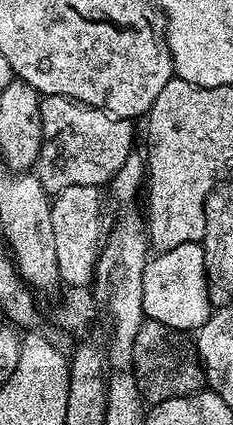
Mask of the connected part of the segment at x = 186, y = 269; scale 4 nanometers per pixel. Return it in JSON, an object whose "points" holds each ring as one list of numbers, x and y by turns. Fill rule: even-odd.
{"points":[[201,242,180,244,170,251,159,252,145,267,143,314,182,333,201,330,209,324,212,306,207,287,206,264]]}

